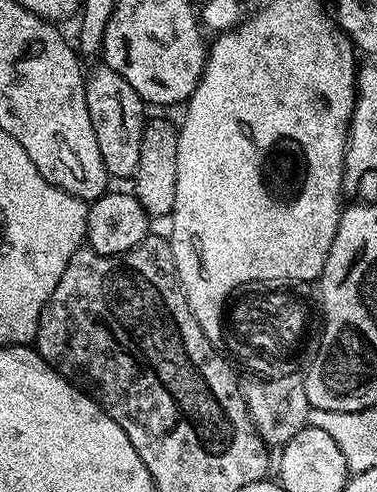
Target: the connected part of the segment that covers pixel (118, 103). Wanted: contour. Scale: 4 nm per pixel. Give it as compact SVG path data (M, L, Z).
M104 63L98 69L88 70L85 78L85 94L87 95L87 115L91 115L91 127L95 127L95 139L99 139L99 155L103 155L103 167L110 178L132 178L139 167L139 147L143 139L143 131L147 120L147 106L139 95L135 95L135 87L123 79L115 71L111 71Z

